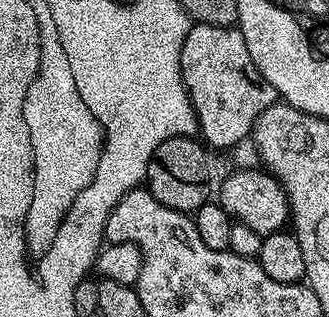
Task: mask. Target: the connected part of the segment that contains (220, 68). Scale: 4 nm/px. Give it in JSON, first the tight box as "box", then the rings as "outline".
{"box":[181,23,278,149],"outline":[[[194,23],[181,51],[181,73],[197,115],[200,137],[210,149],[233,148],[250,139],[253,125],[278,99],[275,86],[259,74],[240,28]]]}

